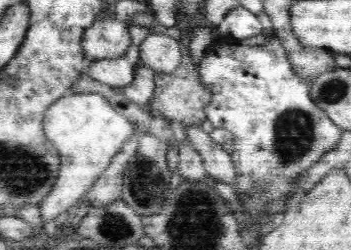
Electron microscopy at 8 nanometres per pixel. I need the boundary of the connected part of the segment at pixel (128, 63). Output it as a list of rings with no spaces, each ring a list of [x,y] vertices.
[[[134,43],[128,51],[116,59],[101,59],[90,61],[89,69],[86,72],[93,79],[109,85],[109,87],[124,87],[131,84],[135,76],[135,66],[138,66],[140,59],[139,45]]]

